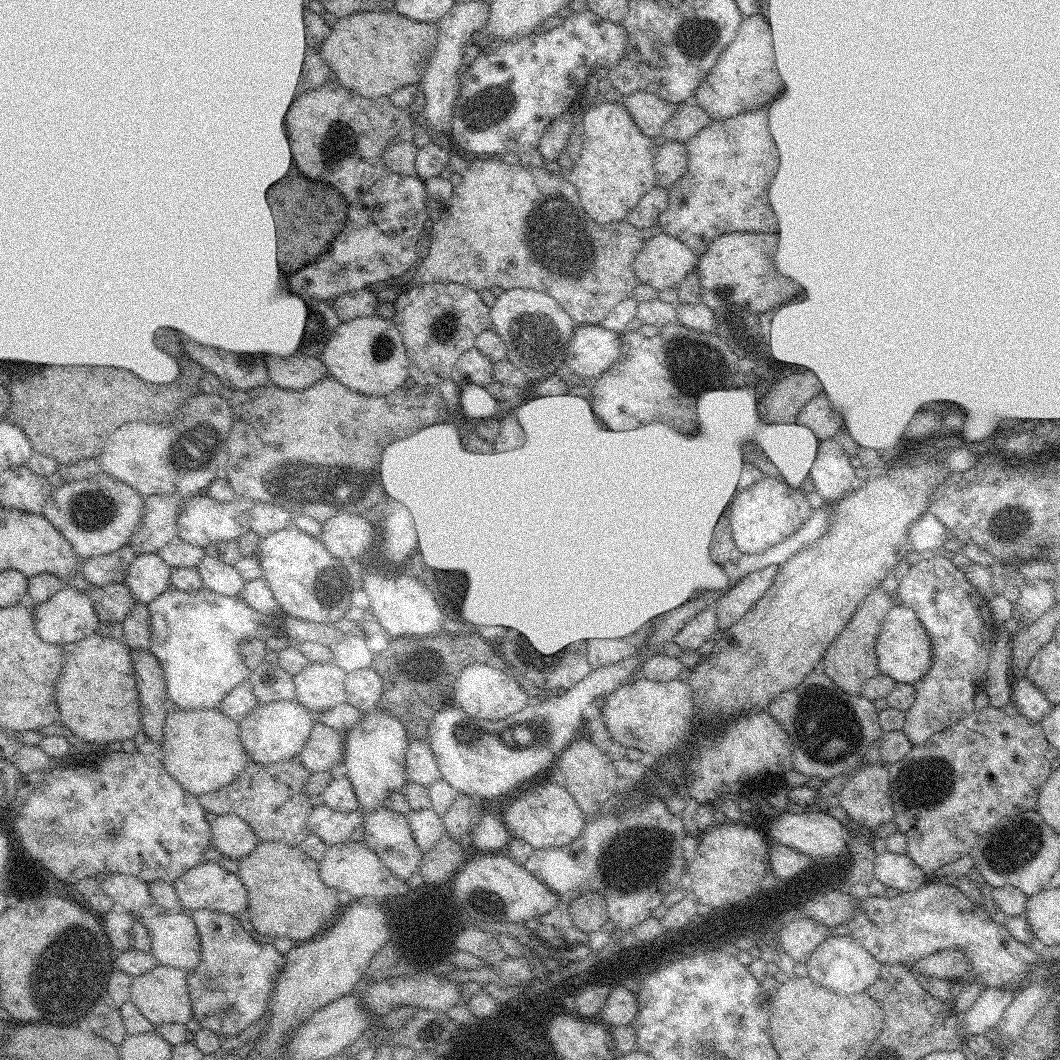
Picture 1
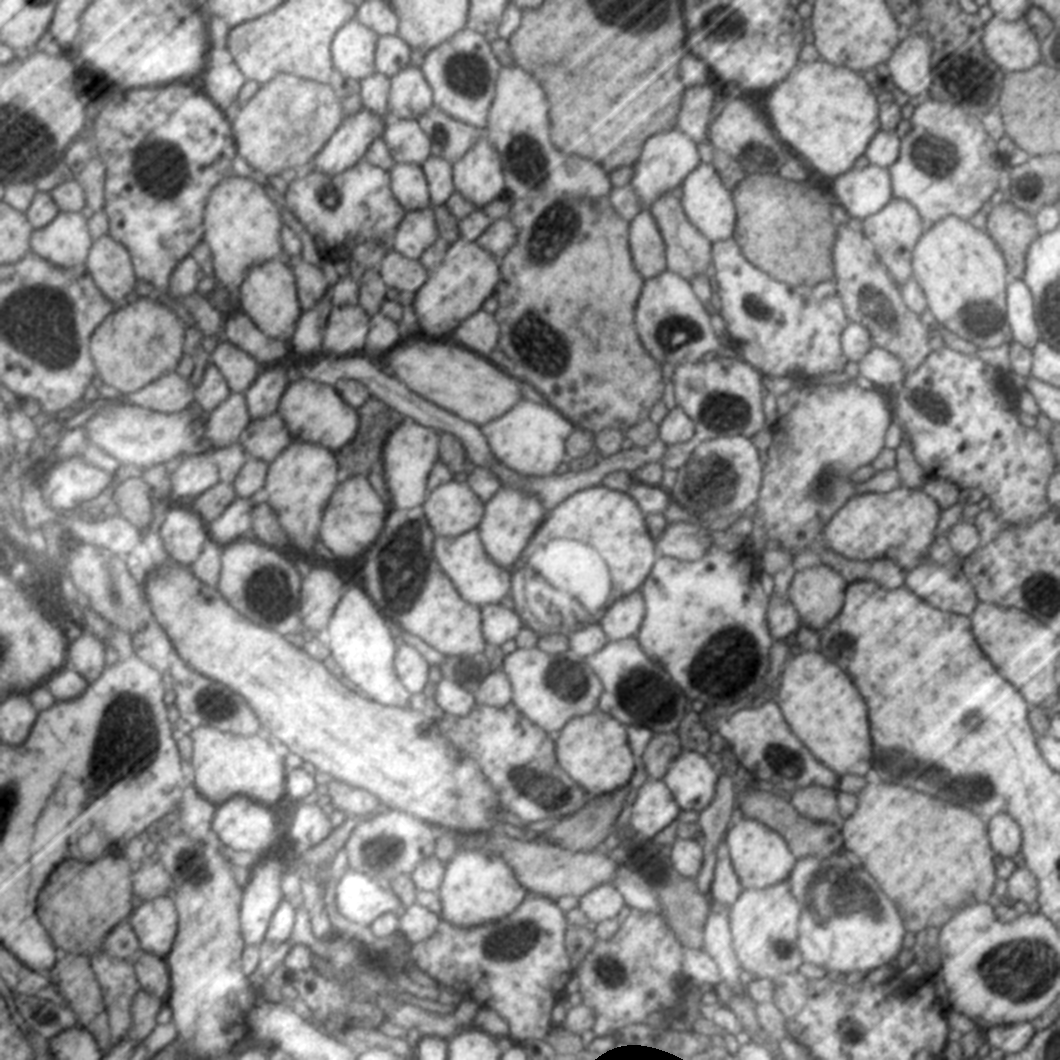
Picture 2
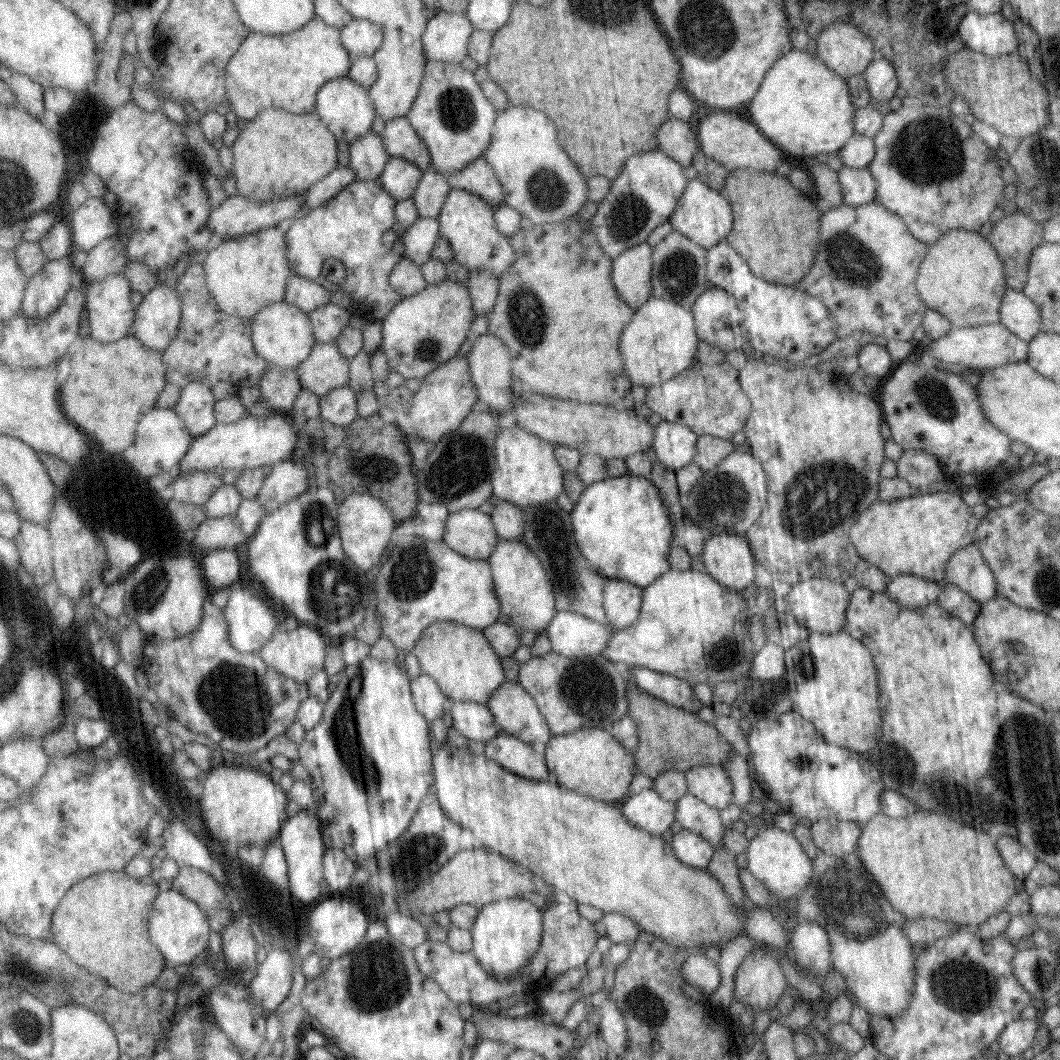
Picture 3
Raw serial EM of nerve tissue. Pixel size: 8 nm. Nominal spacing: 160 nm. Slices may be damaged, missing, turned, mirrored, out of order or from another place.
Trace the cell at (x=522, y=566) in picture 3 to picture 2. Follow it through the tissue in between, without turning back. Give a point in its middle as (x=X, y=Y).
(x=510, y=518)

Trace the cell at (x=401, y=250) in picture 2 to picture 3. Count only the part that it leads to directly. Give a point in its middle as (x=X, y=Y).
(x=419, y=238)

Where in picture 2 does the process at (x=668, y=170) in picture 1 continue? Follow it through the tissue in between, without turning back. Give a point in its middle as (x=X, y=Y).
(x=943, y=588)

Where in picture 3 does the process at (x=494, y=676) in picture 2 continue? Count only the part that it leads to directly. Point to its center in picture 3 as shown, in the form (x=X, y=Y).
(x=515, y=712)

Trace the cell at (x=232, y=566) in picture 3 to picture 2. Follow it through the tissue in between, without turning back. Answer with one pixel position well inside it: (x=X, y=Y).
(x=239, y=519)

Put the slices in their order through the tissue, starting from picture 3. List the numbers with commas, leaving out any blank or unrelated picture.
3, 1, 2

